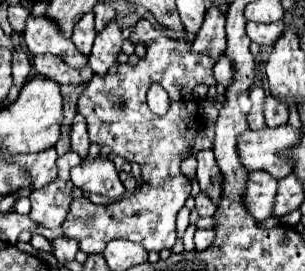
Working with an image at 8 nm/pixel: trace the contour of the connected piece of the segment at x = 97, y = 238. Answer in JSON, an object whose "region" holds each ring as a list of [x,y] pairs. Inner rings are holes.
{"region":[[[139,20],[135,30],[129,36],[131,44],[145,44],[147,48],[147,56],[143,60],[139,60],[137,66],[128,63],[116,62],[116,66],[111,66],[107,76],[93,76],[93,80],[87,84],[87,88],[83,90],[83,94],[77,100],[77,110],[79,114],[85,116],[87,120],[87,128],[89,128],[89,136],[91,142],[99,144],[99,146],[109,146],[113,150],[113,154],[119,154],[135,164],[139,164],[141,168],[141,188],[135,190],[131,194],[131,198],[127,200],[115,200],[109,205],[93,204],[88,198],[83,196],[76,198],[71,203],[69,214],[63,222],[63,234],[71,236],[75,240],[79,240],[79,250],[83,250],[85,254],[99,254],[103,252],[103,248],[107,246],[107,242],[115,240],[115,238],[123,238],[123,240],[131,240],[137,244],[143,244],[149,252],[161,252],[163,248],[173,248],[175,244],[175,218],[179,208],[185,204],[189,192],[191,192],[191,184],[189,180],[181,174],[179,164],[185,158],[185,152],[189,150],[187,146],[193,144],[203,118],[199,112],[197,102],[193,100],[193,88],[197,84],[207,84],[207,86],[215,86],[215,78],[211,76],[213,72],[213,60],[209,60],[209,56],[205,54],[193,54],[191,52],[191,44],[183,42],[183,40],[173,40],[161,34],[161,28],[153,26],[147,20]],[[157,82],[161,84],[171,100],[169,112],[165,116],[157,116],[149,110],[147,106],[147,90],[149,86]]]}

